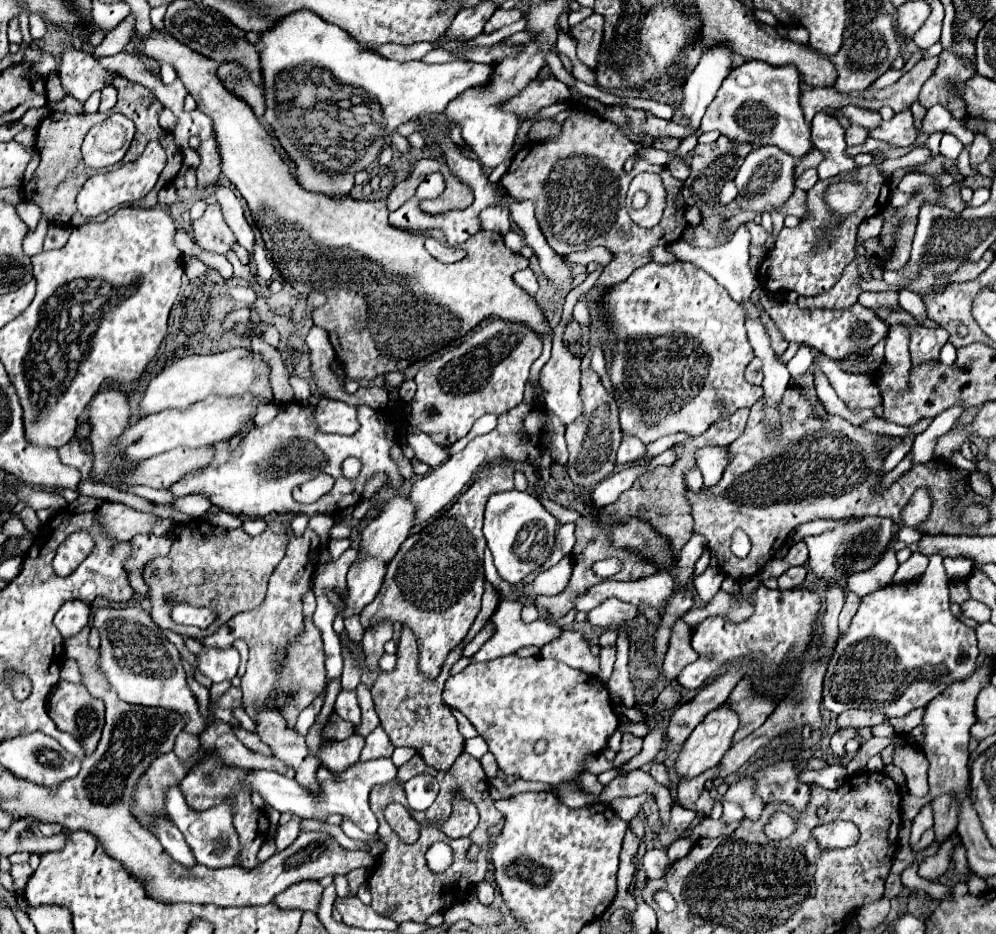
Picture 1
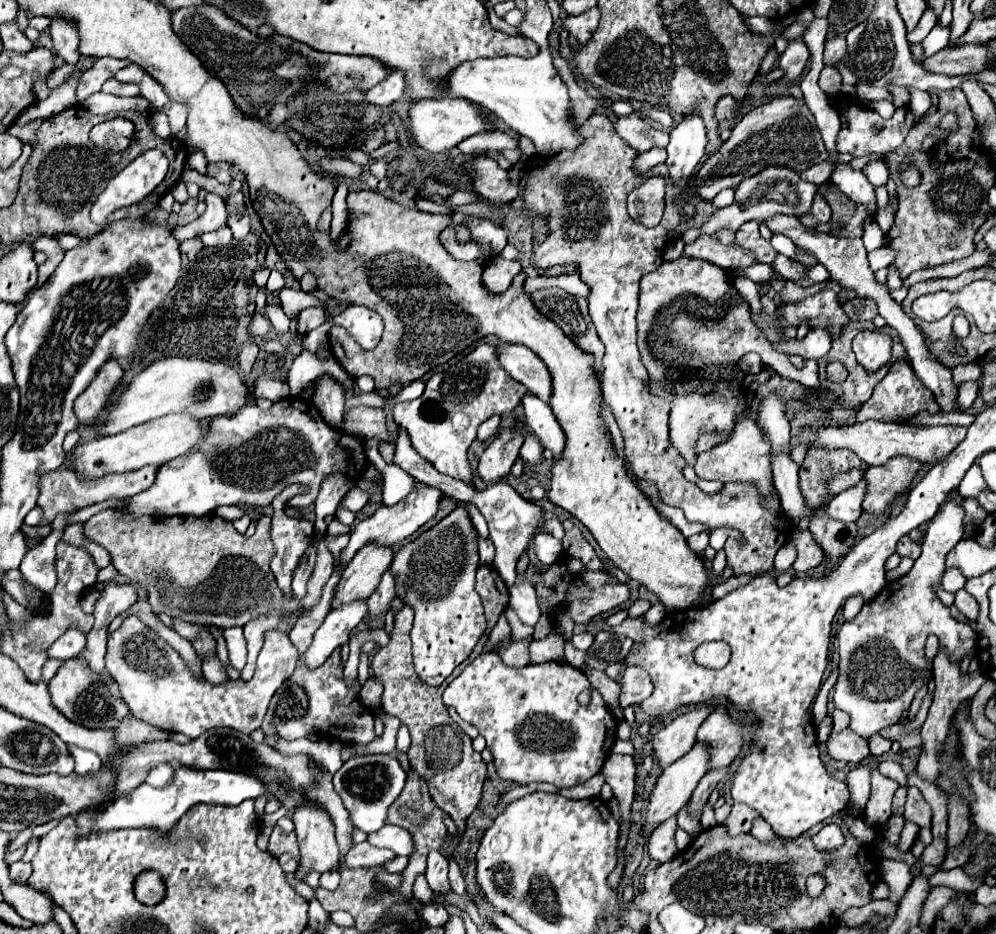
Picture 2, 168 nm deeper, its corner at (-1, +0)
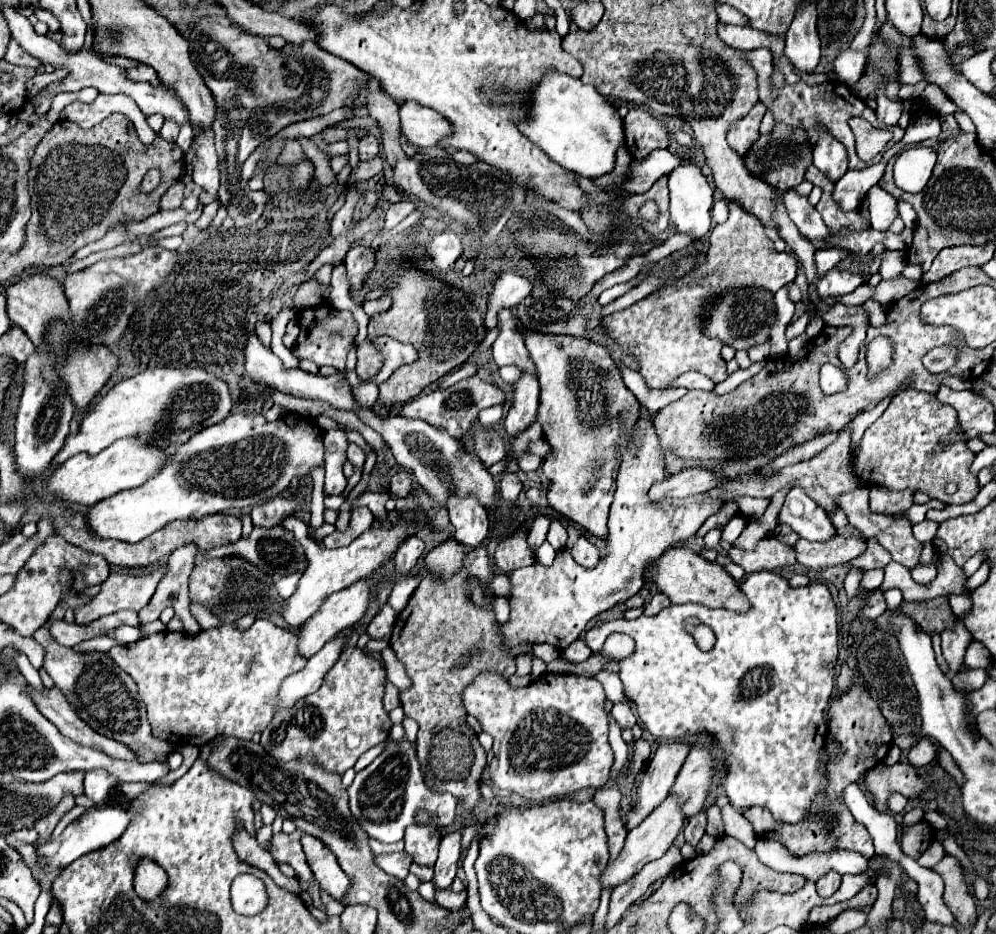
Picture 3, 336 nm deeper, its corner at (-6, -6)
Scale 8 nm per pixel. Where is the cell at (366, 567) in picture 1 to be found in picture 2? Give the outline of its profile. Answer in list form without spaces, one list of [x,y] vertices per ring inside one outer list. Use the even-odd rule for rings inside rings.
[[[353,600],[345,606],[331,610],[321,628],[315,632],[313,644],[305,652],[305,664],[309,668],[321,666],[337,646],[349,642],[351,630],[365,618],[367,612],[367,600]]]

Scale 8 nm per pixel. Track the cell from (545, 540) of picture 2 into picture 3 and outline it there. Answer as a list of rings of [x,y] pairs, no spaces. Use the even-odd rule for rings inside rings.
[[[544,542],[544,544],[538,548],[538,552],[536,552],[538,562],[544,564],[544,566],[550,566],[550,564],[554,562],[554,556],[556,556],[556,550],[554,550],[548,542]]]

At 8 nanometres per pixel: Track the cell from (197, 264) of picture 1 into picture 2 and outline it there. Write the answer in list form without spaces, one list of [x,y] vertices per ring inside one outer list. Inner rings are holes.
[[[187,240],[187,242],[183,242],[183,244],[181,244],[181,252],[183,252],[189,260],[195,260],[195,258],[199,256],[201,248],[203,248],[201,240]]]

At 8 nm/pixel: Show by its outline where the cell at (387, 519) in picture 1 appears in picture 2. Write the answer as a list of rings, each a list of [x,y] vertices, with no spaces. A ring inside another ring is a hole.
[[[375,542],[365,544],[345,566],[345,572],[333,598],[333,608],[347,604],[351,600],[369,598],[379,586],[381,576],[391,566],[391,562],[393,562],[391,546],[379,546]]]

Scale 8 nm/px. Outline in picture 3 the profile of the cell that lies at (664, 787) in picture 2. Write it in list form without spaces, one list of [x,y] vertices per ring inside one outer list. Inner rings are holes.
[[[668,796],[662,802],[662,806],[658,806],[658,810],[654,810],[638,828],[634,828],[634,830],[628,832],[622,852],[618,854],[616,860],[608,862],[606,868],[604,868],[604,872],[600,874],[602,888],[616,888],[616,886],[624,884],[632,876],[636,876],[648,862],[662,858],[666,854],[666,850],[672,846],[672,842],[678,836],[678,832],[684,826],[684,822],[686,820],[682,818],[682,810],[678,810],[678,802],[674,802],[674,798]]]

